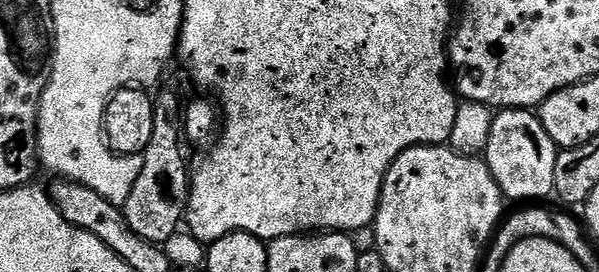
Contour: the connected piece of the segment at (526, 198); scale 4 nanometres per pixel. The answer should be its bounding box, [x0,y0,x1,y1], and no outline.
[484,109,560,204]

